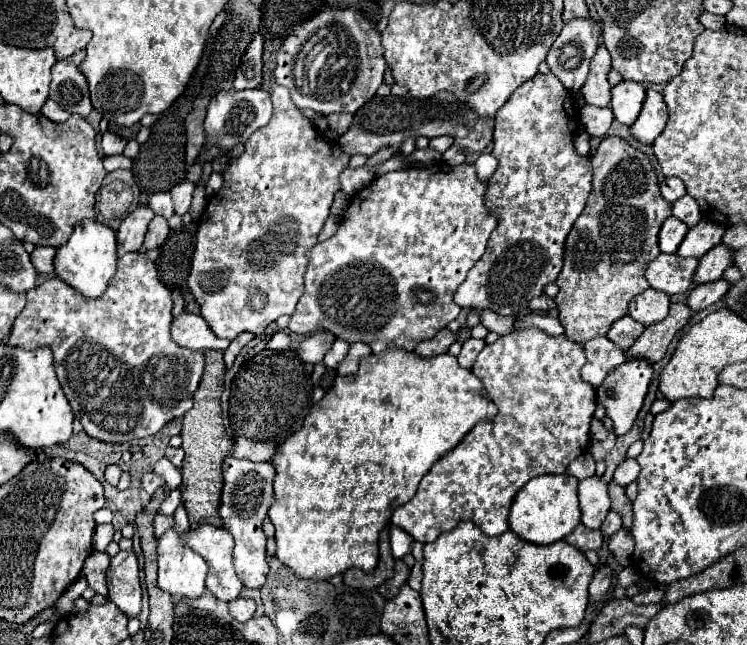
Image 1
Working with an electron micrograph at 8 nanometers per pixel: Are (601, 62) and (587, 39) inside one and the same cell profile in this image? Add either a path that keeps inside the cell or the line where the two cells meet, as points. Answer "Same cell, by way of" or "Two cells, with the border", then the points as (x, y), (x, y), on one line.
Two cells, with the border (580, 91), (582, 85), (584, 85), (587, 79), (590, 61), (592, 60), (592, 57), (596, 54), (598, 47), (602, 43)

